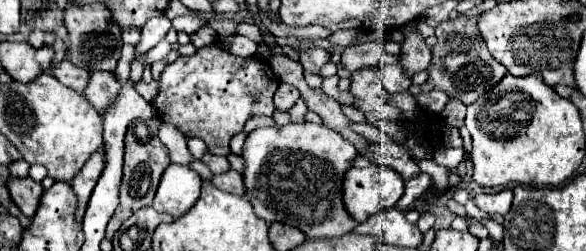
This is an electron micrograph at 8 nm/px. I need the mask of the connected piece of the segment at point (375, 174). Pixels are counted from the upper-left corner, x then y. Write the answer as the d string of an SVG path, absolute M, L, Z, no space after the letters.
M368 165L362 169L350 167L342 183L344 209L358 223L382 209L394 207L402 193L404 181L398 179L394 169L382 165Z

